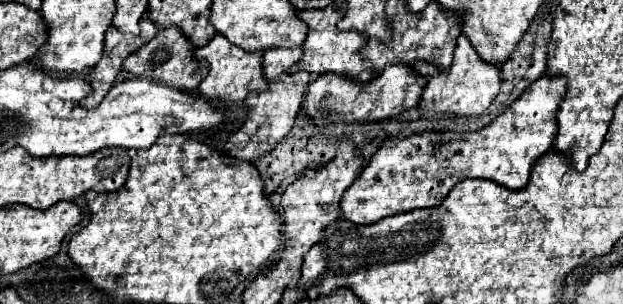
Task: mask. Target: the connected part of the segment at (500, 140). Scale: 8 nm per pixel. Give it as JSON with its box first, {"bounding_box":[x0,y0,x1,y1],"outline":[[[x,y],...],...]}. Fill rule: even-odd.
{"bounding_box":[340,75,566,225],"outline":[[[542,75],[536,79],[504,113],[500,113],[494,121],[490,121],[486,127],[472,131],[472,133],[456,133],[456,131],[424,131],[414,133],[410,137],[398,139],[392,137],[384,141],[384,145],[378,149],[378,153],[370,159],[370,163],[362,169],[360,177],[344,191],[340,207],[346,221],[352,221],[356,225],[372,225],[378,223],[384,217],[406,213],[414,209],[424,207],[438,207],[448,191],[464,181],[464,179],[490,179],[496,181],[508,189],[522,189],[528,183],[530,169],[534,161],[554,145],[556,137],[556,111],[566,93],[566,81],[564,77],[550,77]]]}

